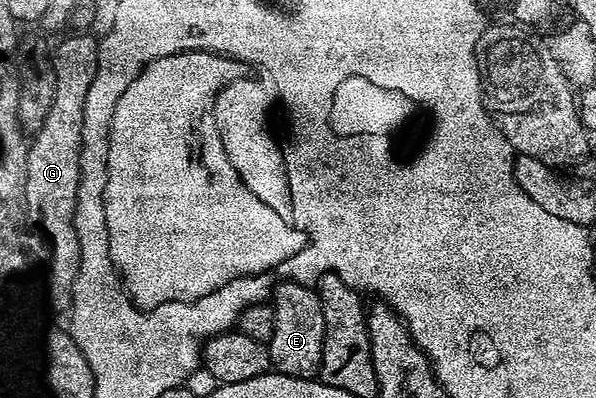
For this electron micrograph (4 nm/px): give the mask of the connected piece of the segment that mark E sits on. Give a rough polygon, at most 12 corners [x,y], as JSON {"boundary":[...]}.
{"boundary":[[302,280],[275,286],[271,369],[314,378],[325,315]]}

